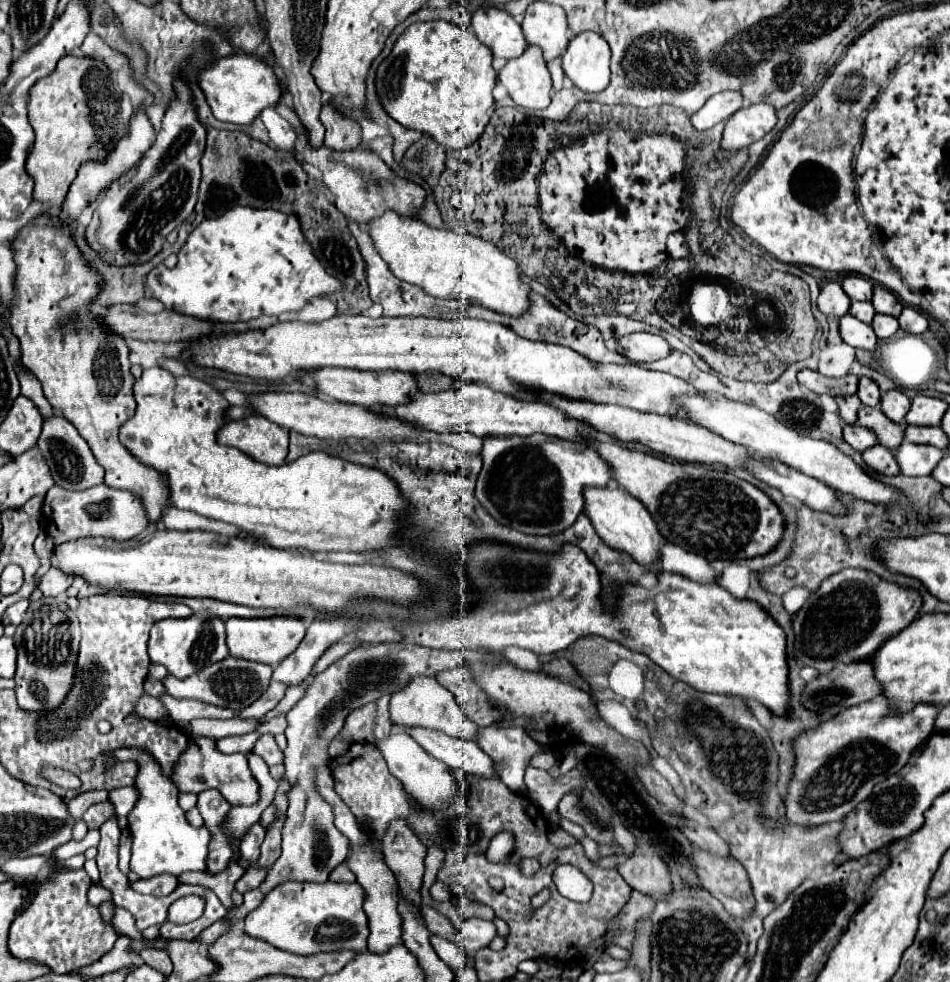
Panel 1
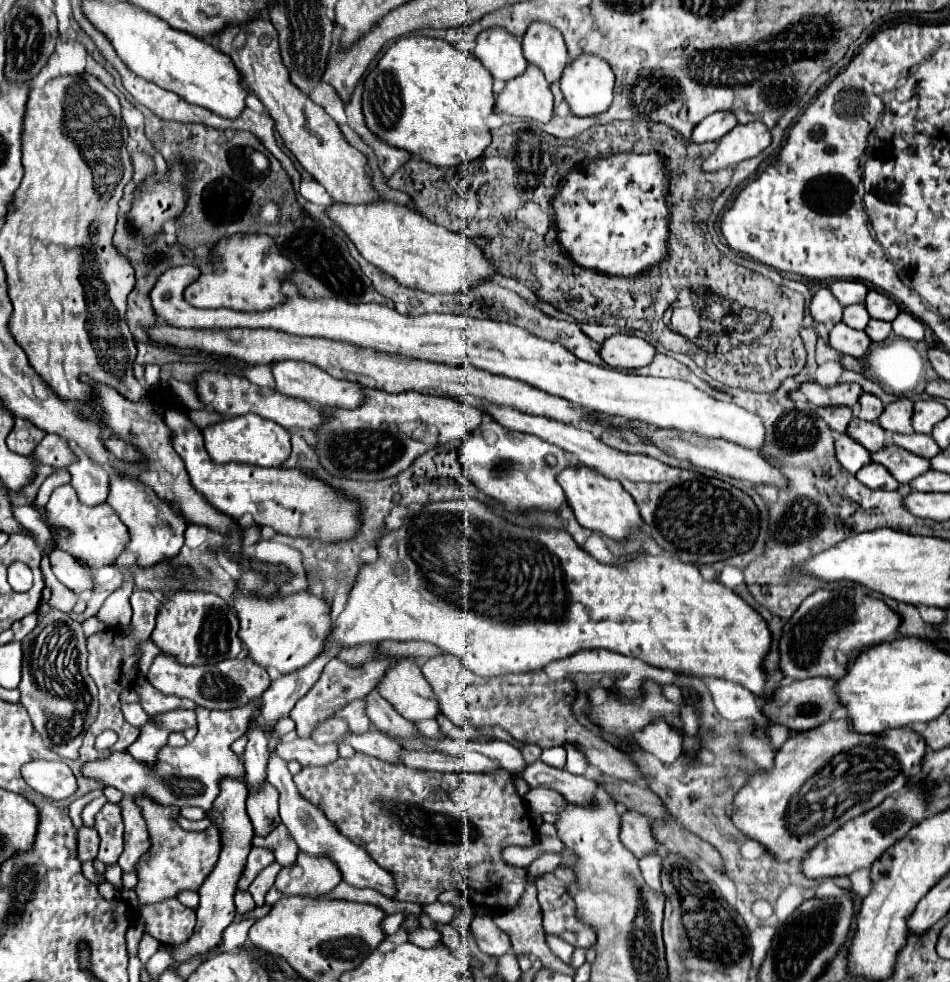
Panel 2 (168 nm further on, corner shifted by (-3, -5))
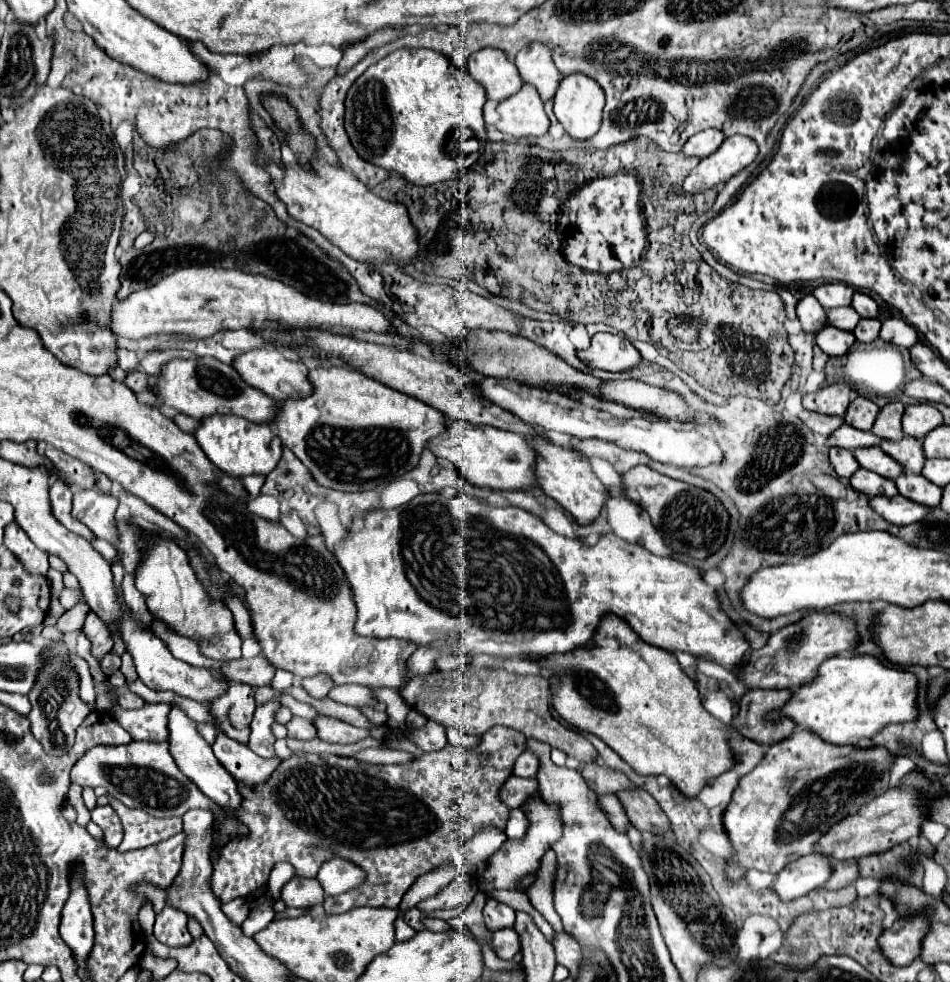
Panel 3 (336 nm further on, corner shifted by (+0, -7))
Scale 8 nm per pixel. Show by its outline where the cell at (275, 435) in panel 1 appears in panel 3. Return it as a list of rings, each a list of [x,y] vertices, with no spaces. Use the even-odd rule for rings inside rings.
[[[213,415],[203,419],[201,427],[195,431],[195,439],[203,453],[231,477],[267,475],[277,465],[283,451],[281,439],[277,439],[277,433],[269,425],[251,423],[235,415]]]

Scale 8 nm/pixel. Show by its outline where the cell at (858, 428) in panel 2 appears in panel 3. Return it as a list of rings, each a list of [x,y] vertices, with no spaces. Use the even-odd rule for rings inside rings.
[[[847,423],[841,425],[833,435],[829,435],[827,439],[829,445],[833,447],[845,447],[845,449],[859,449],[859,447],[873,447],[879,445],[881,439],[877,439],[877,435],[873,435],[871,431],[861,431],[855,427],[849,427]]]

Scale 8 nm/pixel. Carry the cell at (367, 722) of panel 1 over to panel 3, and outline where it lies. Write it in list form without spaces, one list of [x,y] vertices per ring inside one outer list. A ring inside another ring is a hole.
[[[293,717],[287,725],[287,737],[295,737],[295,739],[305,739],[305,741],[309,741],[309,739],[315,739],[317,737],[317,727],[313,727],[313,723],[311,721],[307,721],[307,719],[301,719],[301,717]]]

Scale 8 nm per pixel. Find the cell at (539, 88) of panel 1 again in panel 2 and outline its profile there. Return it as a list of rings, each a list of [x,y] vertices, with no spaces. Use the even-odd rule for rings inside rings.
[[[528,65],[520,77],[508,81],[496,97],[496,109],[512,117],[548,123],[552,117],[552,91],[540,69]]]

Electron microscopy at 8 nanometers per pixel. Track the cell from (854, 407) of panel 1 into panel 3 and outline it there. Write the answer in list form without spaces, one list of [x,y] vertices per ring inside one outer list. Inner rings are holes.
[[[803,409],[803,411],[799,413],[799,419],[801,419],[809,429],[813,429],[815,433],[825,435],[825,437],[829,437],[835,429],[839,429],[839,427],[845,423],[843,417],[821,415],[821,413],[813,413],[813,411],[807,411],[807,409]]]

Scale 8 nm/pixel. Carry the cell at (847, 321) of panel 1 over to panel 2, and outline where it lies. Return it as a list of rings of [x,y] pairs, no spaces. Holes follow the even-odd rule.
[[[836,323],[828,335],[828,345],[844,355],[852,357],[864,357],[868,353],[870,341],[864,331],[852,329],[844,323]]]

